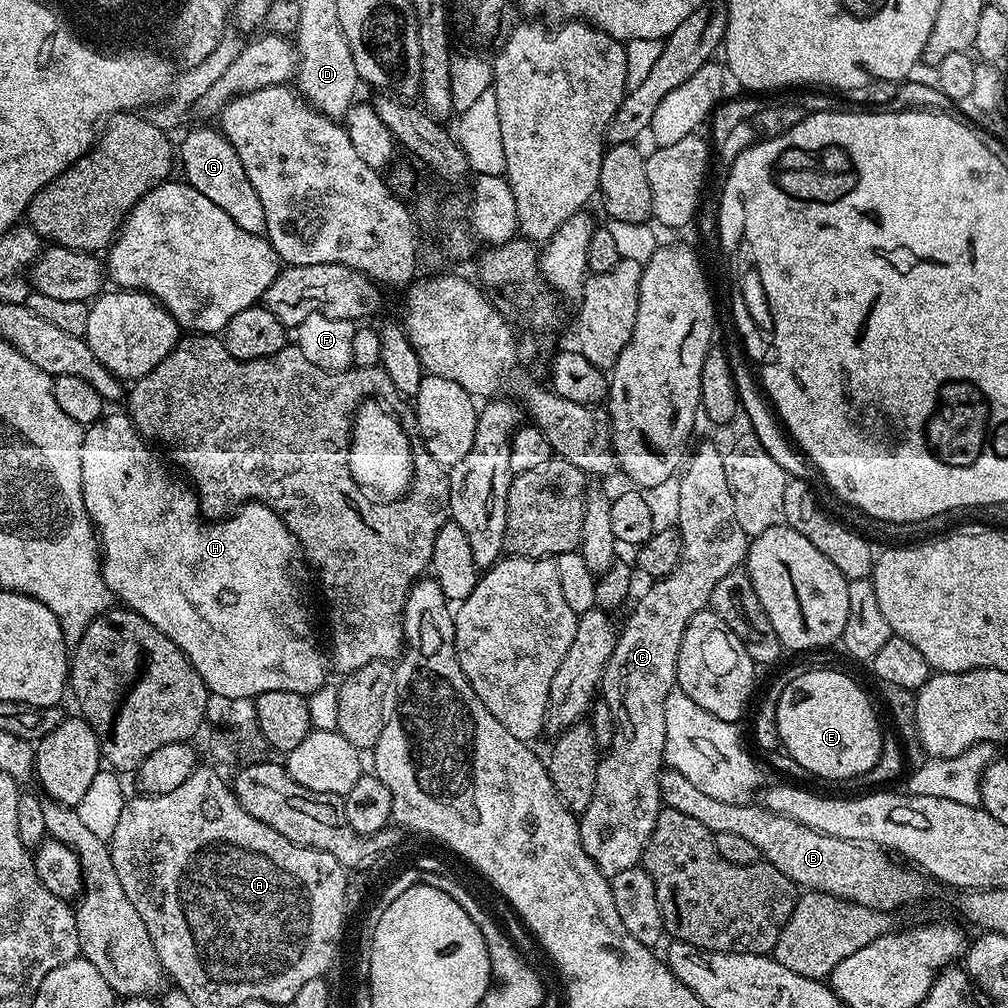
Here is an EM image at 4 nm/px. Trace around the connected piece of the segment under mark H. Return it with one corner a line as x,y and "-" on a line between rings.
105,415
95,424
87,425
84,441
82,442
82,486
84,487
84,505
88,515
92,517
93,525
98,533
98,547
102,553
102,571
104,581
111,589
113,597
121,605
127,606
131,611
146,618
166,638
170,638
178,645
194,670
202,678
213,696
225,696
231,700
252,700
270,690
290,690
299,696
311,697
324,684
324,675
330,672
326,663
326,656
320,653
316,645
316,636
312,633
312,624
308,621
308,608
300,597
300,588
292,577
288,567
292,559
298,556
298,545
292,532
280,521
280,515
267,508
265,504
249,502
235,514
209,522
200,511
200,501
197,500
195,491
183,479
175,480
166,469
160,465
160,460
147,448
145,437
136,431
136,427
127,415

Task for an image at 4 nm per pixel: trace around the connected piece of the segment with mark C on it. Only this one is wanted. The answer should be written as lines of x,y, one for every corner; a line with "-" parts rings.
700,444
691,449
683,465
680,480
680,497
676,500
676,516
680,519
678,529
682,542
680,561
668,576
653,579
648,589
640,596
640,601
632,608
628,621
622,624
616,637
614,654
604,671
602,700
610,706
614,722
614,738
611,748
603,753
596,771
594,790
590,806
579,813
580,837
586,854
606,877
612,877
622,870
630,870
641,863
644,847
648,845
654,822
662,807
660,798
660,774
665,767
666,750
666,698
677,687
678,650
682,650
682,634
690,626
694,614
708,608
710,590
718,586
718,581
726,574
737,571
745,563
750,538
738,523
734,514
734,498
726,483
724,452
712,444

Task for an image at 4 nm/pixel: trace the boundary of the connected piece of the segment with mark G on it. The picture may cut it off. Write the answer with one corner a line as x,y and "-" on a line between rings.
200,126
184,136
184,141
178,144
178,160
184,163
183,179
198,194
206,194
218,210
223,210
234,218
234,226
242,226
246,234
264,236
266,226
266,210
262,206
262,198
250,186
250,178
246,178
246,170
242,170
242,162
230,142
219,127

